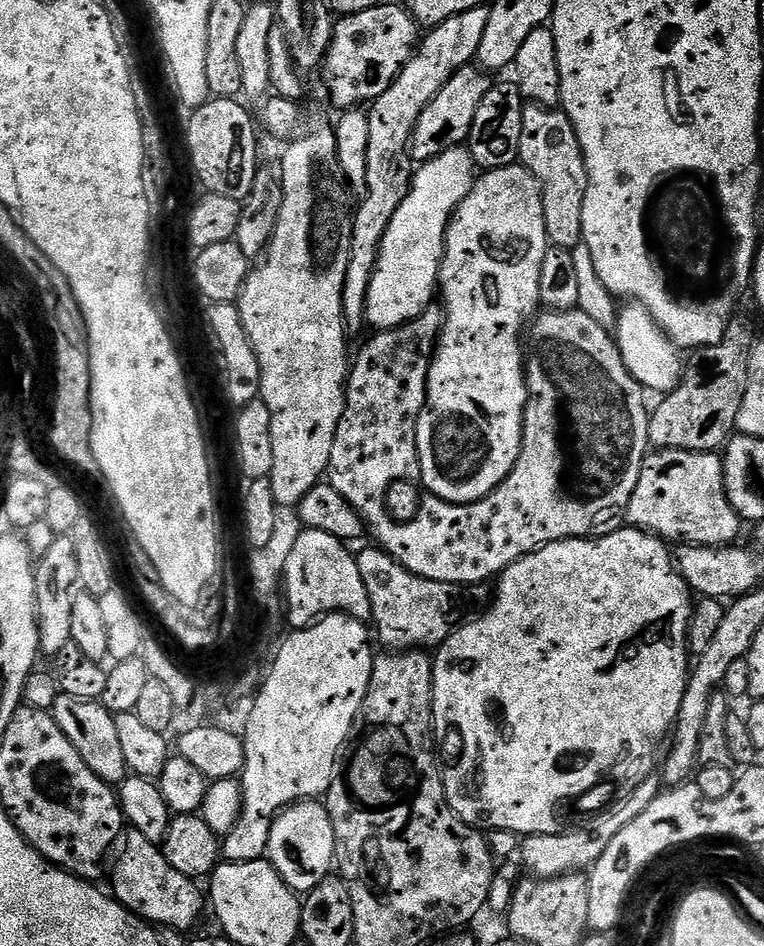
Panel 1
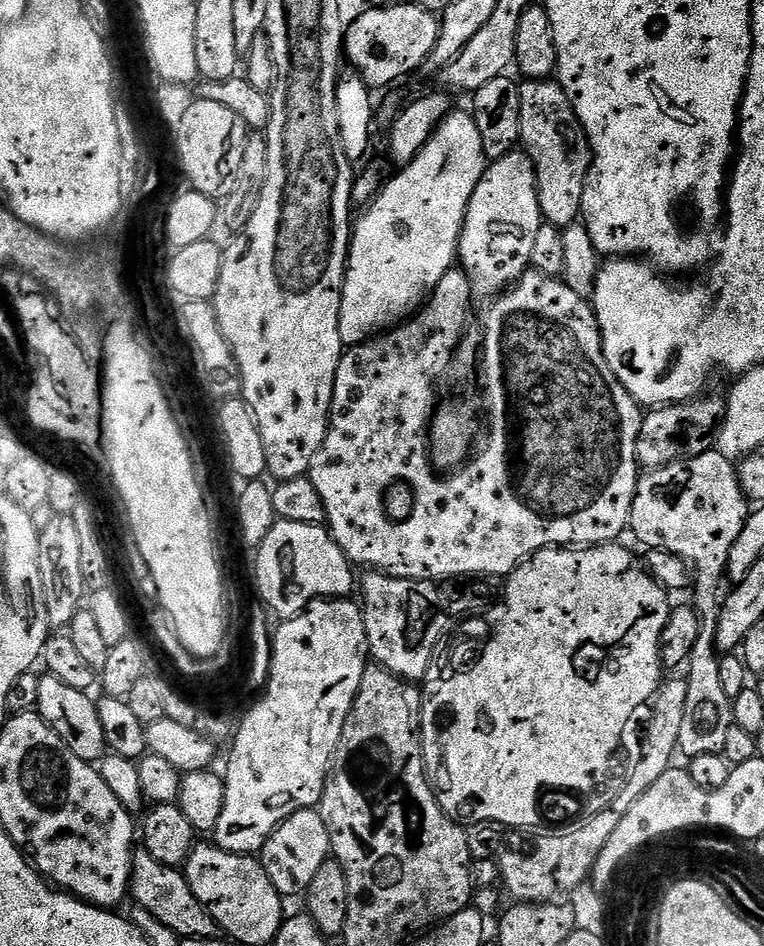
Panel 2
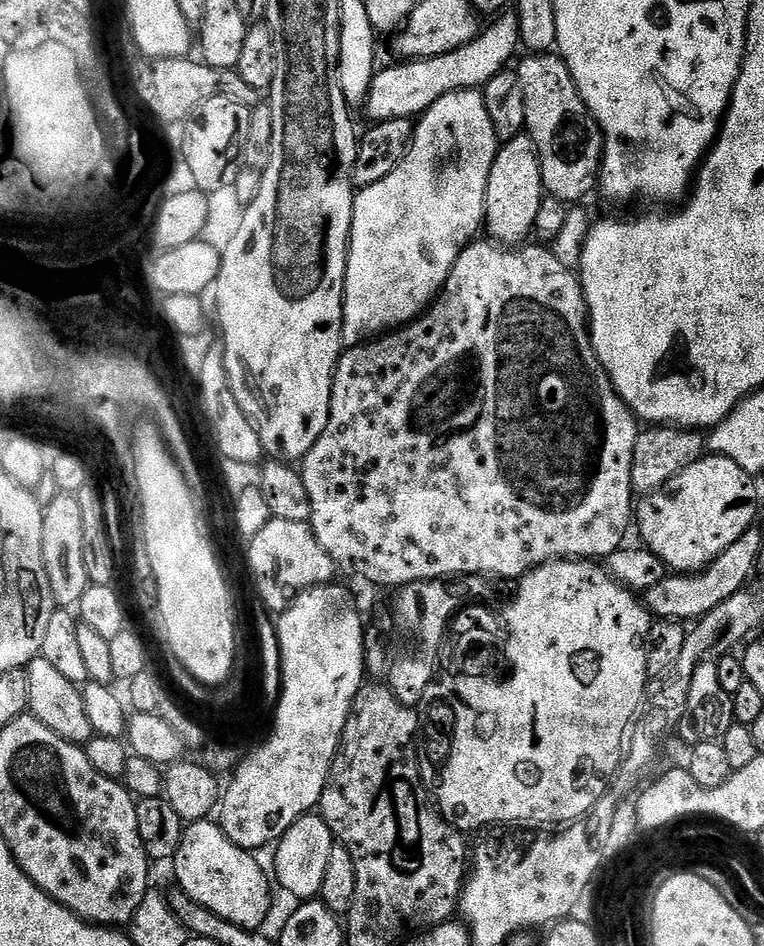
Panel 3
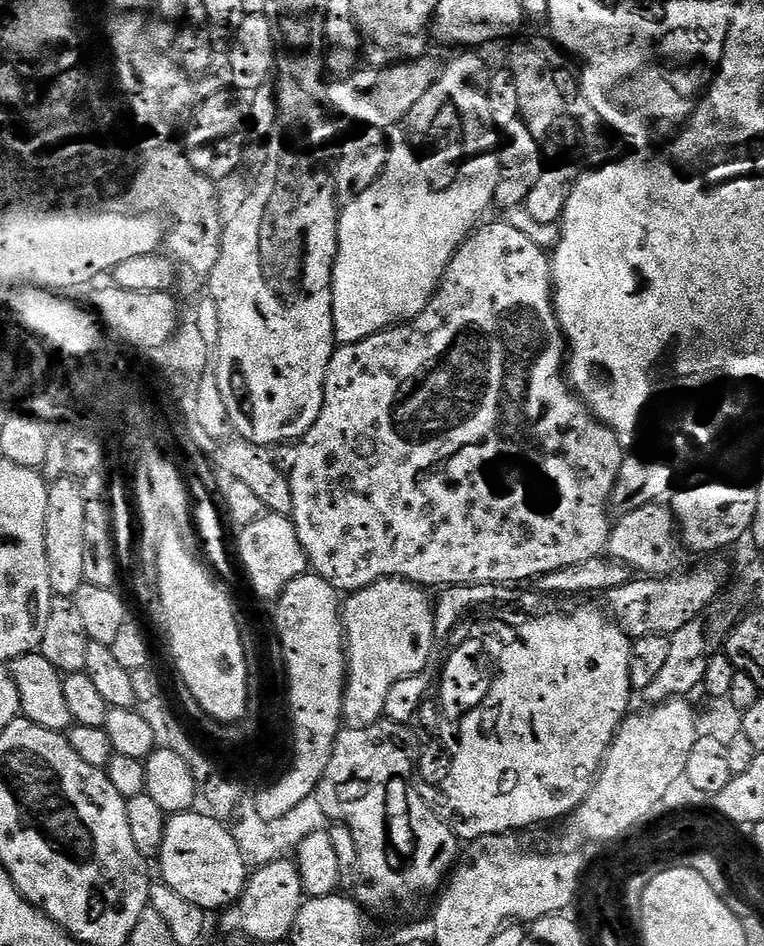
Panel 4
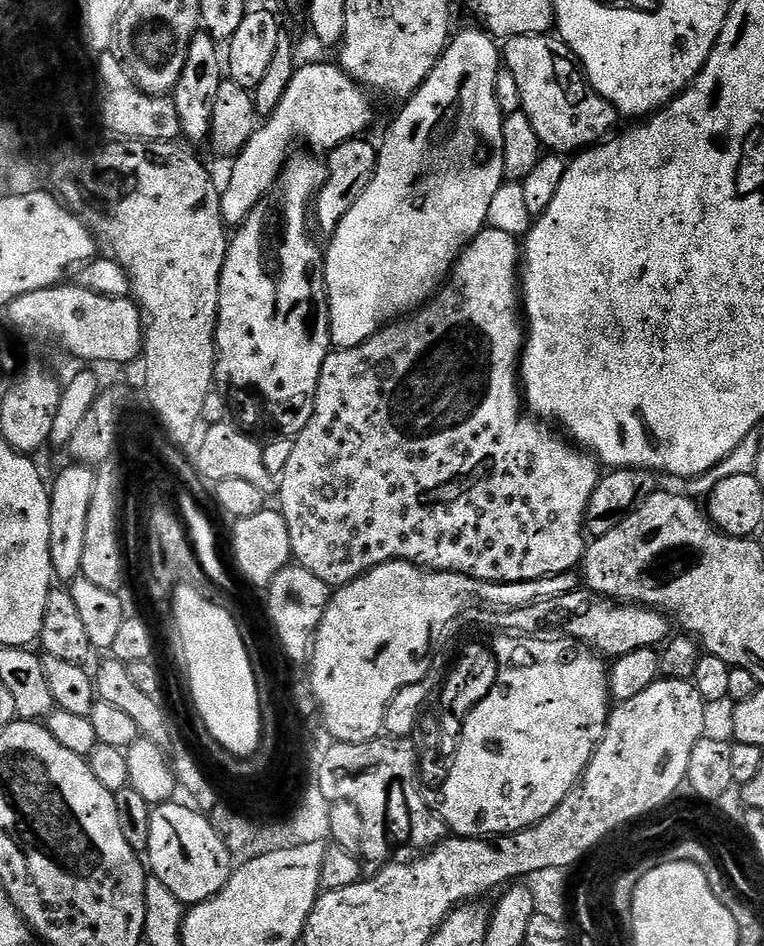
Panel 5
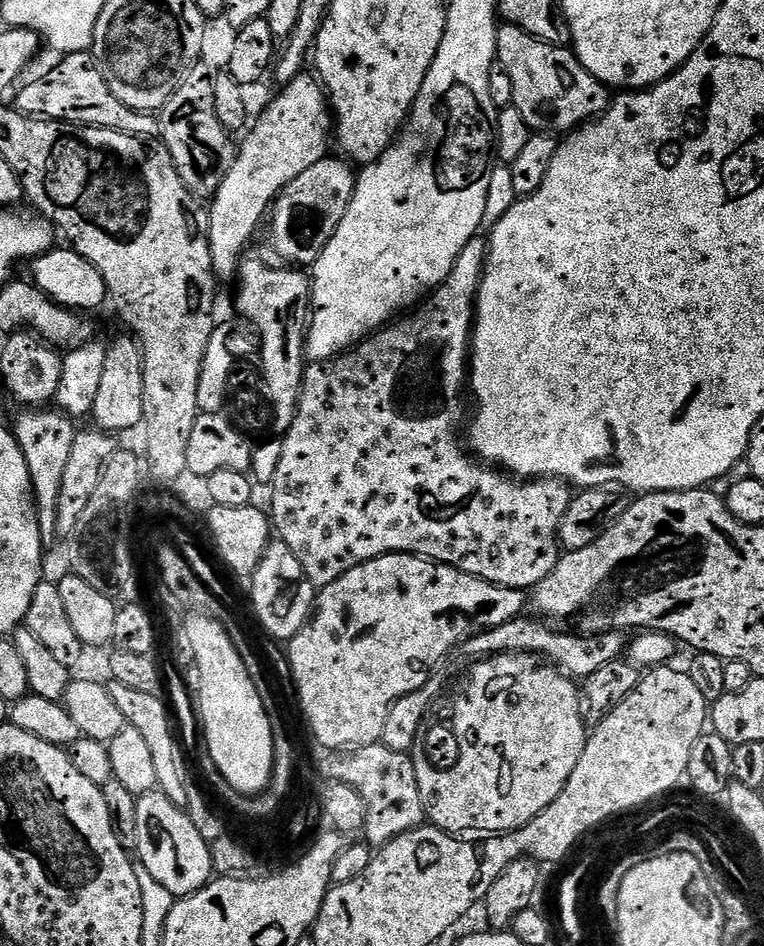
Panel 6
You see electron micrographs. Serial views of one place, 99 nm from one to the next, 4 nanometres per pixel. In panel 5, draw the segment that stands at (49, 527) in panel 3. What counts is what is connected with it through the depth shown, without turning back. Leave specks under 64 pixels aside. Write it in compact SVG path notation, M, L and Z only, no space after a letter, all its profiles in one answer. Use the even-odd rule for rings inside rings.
M75 462L69 463L69 468L64 468L56 476L56 481L51 481L50 495L50 562L52 574L57 581L71 582L80 575L82 570L82 549L86 543L86 518L90 515L90 501L94 498L95 471L91 467Z

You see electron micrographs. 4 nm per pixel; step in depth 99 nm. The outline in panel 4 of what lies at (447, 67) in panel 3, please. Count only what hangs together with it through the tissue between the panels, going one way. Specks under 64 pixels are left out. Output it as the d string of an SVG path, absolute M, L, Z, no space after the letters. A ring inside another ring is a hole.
M428 59L406 60L403 64L394 64L386 68L364 66L364 69L361 67L346 76L333 79L333 84L331 81L326 88L327 107L337 117L345 116L346 119L360 124L356 126L391 130L403 122L406 114L414 110L414 106L418 106L422 94L426 94L426 90L430 90L440 77L441 65L438 66Z

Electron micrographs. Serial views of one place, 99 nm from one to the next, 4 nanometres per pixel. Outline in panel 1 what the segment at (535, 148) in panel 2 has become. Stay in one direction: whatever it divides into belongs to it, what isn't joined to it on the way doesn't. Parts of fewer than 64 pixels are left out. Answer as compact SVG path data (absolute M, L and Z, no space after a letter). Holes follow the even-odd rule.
M525 103L519 163L530 169L540 184L549 245L573 249L582 240L582 202L586 198L588 167L580 149L578 134L563 110Z

